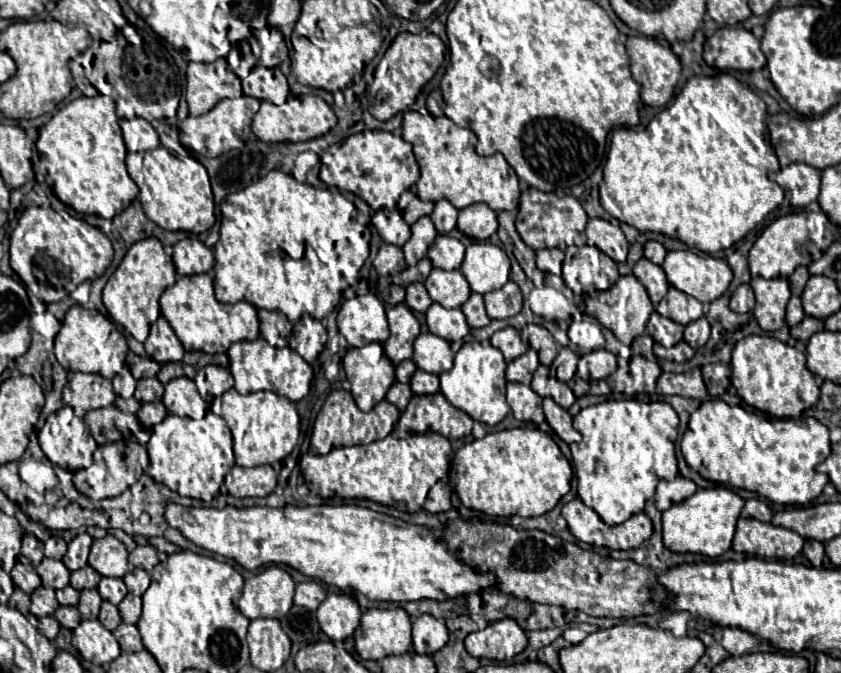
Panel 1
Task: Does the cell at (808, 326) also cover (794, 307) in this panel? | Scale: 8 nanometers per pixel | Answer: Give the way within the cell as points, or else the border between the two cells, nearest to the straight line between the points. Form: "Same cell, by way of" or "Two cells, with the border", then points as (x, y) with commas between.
Two cells, with the border (790, 327), (796, 326), (796, 324), (802, 322), (802, 320), (804, 320), (806, 316)

